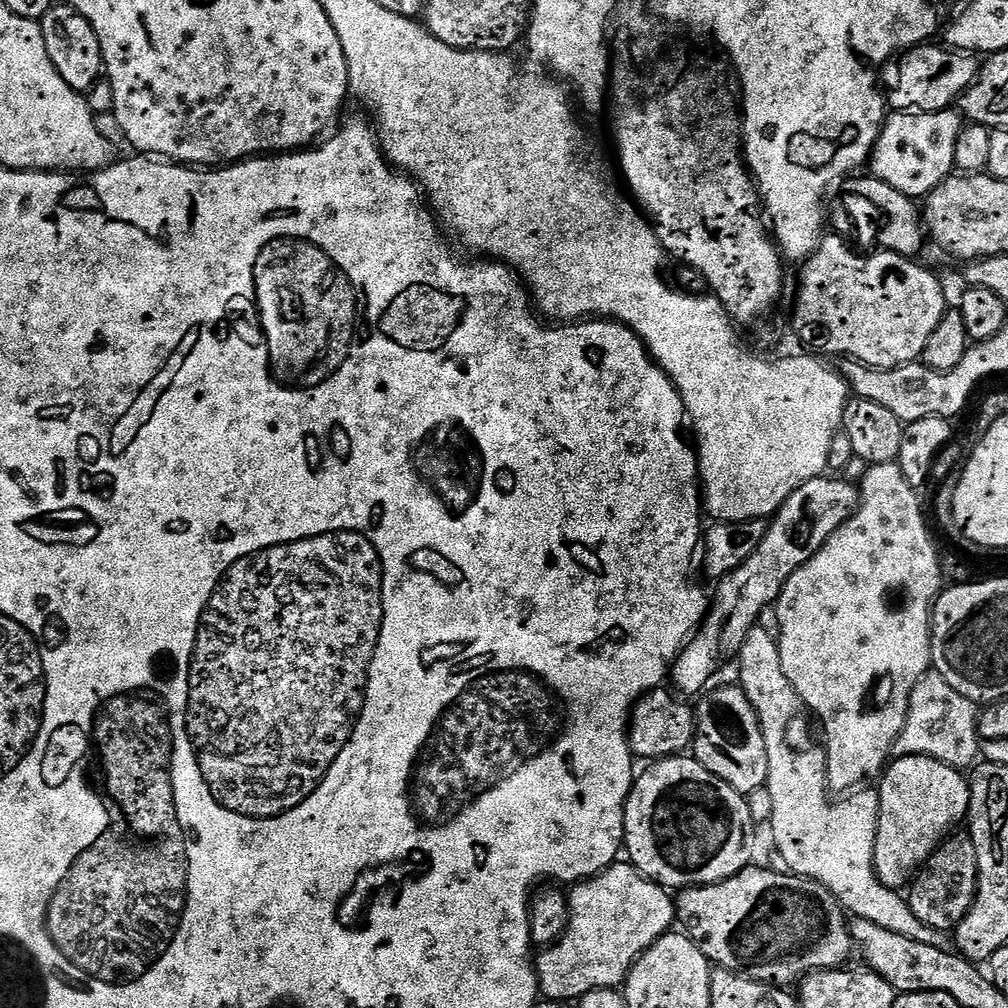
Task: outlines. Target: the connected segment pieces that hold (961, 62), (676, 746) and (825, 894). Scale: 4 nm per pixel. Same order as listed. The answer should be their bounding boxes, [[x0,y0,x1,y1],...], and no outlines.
[[882,42,982,112],[628,686,696,762],[675,866,854,990]]

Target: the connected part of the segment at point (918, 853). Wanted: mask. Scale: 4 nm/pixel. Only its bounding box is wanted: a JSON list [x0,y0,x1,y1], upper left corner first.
[872,756,970,889]

